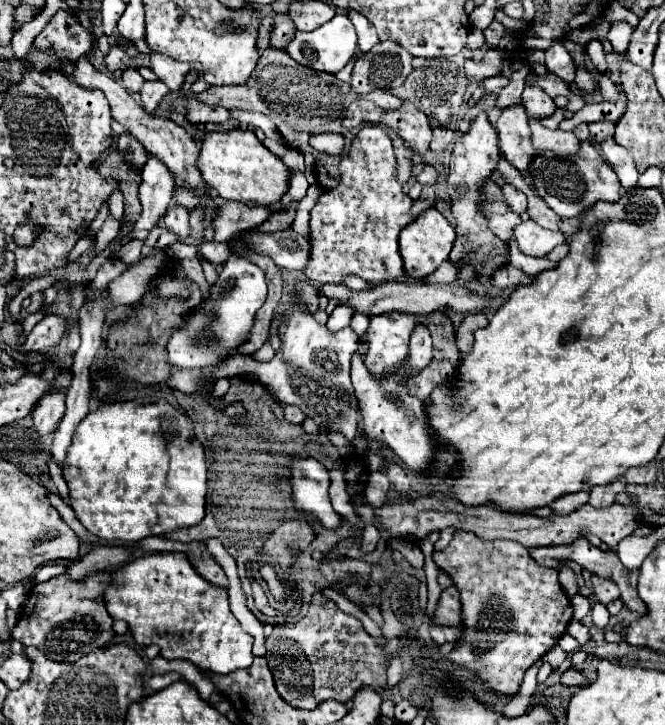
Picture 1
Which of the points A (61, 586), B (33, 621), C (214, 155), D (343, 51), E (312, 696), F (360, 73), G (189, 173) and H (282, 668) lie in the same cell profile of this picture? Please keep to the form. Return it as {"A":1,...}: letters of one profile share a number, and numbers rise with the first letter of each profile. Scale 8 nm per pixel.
{"A":1,"B":1,"C":2,"D":3,"E":4,"F":5,"G":6,"H":4}

